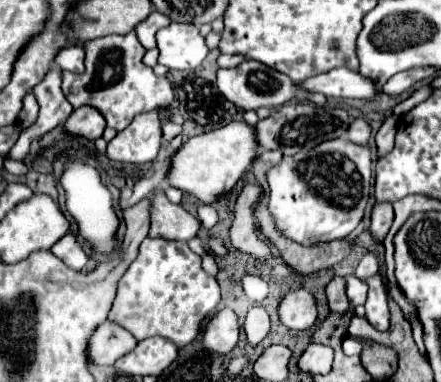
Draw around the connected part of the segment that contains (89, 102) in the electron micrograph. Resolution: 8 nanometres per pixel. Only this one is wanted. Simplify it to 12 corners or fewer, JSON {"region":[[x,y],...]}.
{"region":[[135,32],[83,42],[87,72],[63,72],[73,108],[121,132],[173,100]]}

